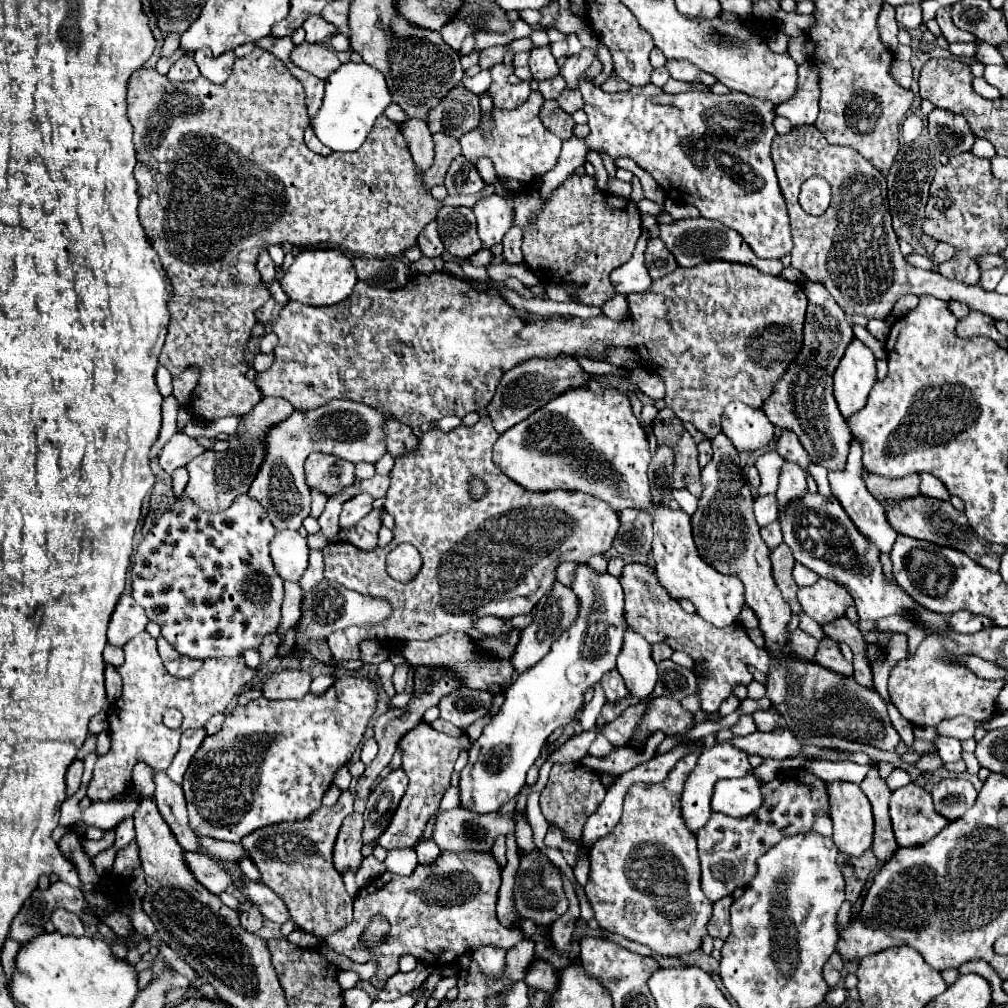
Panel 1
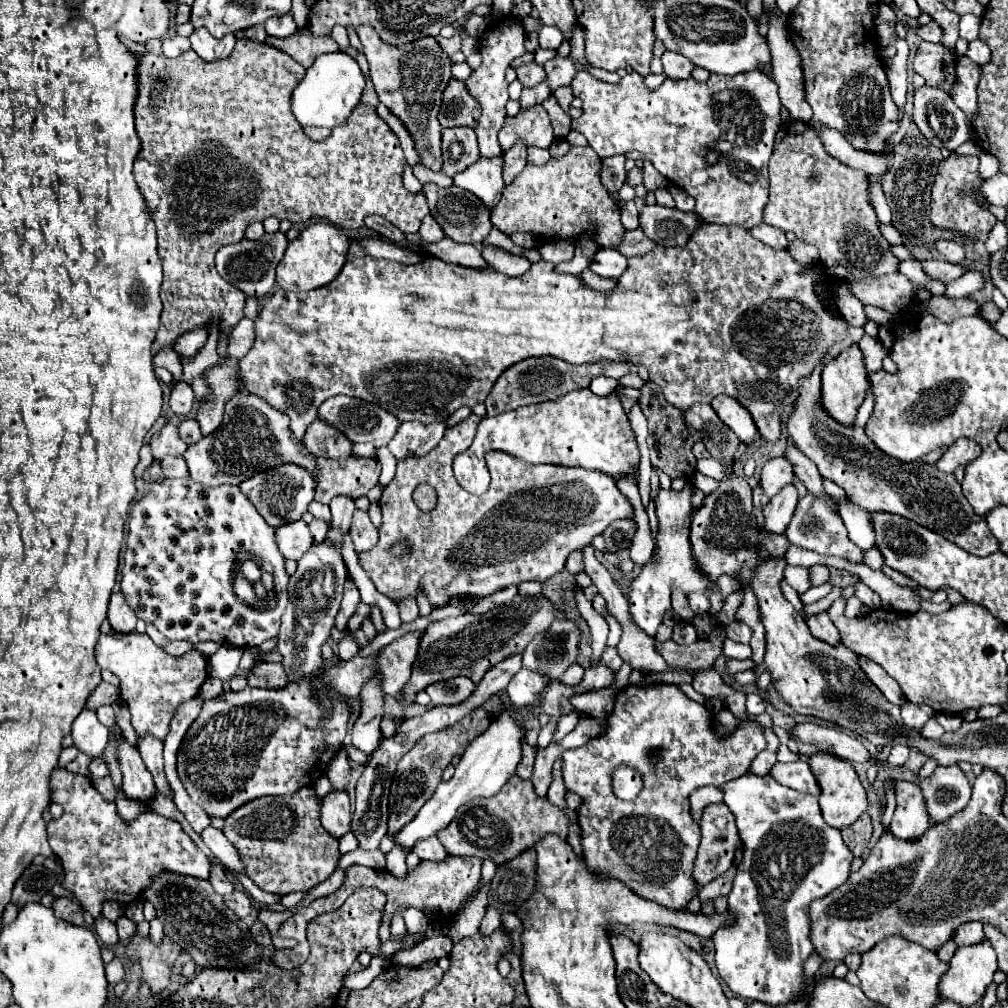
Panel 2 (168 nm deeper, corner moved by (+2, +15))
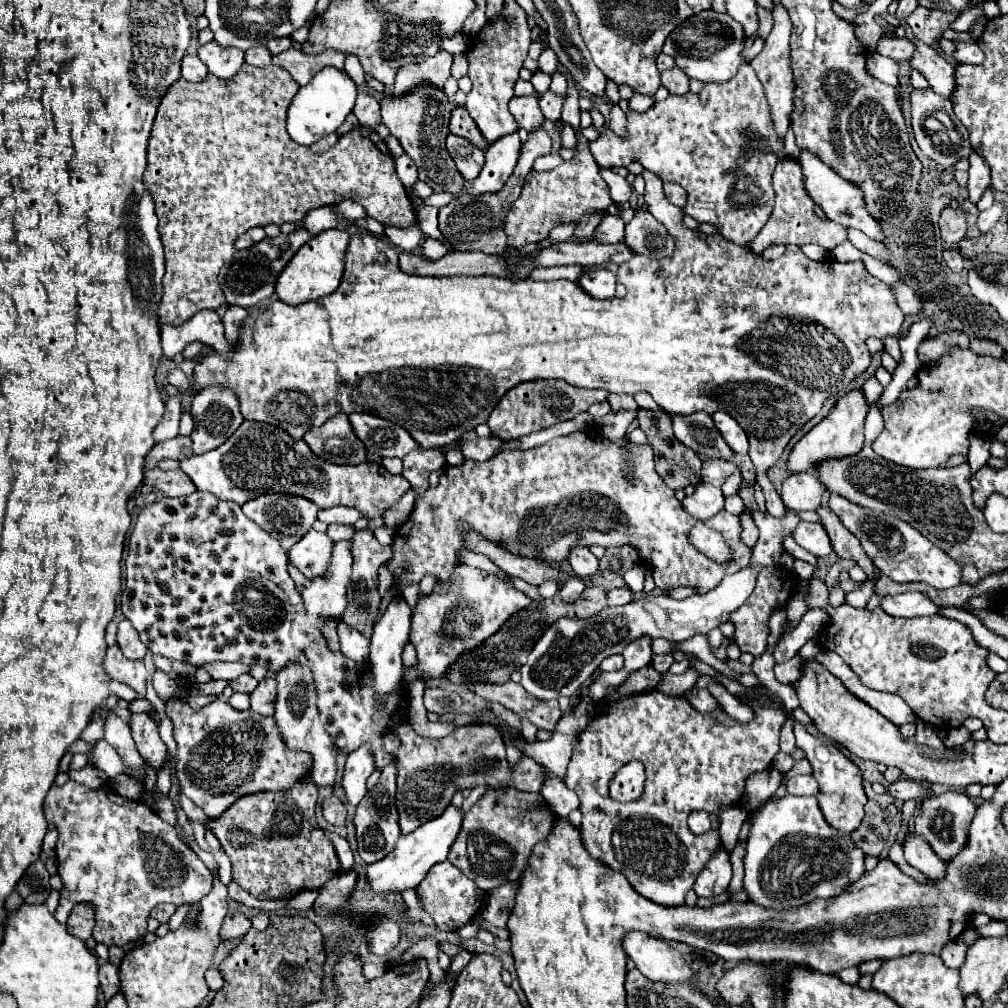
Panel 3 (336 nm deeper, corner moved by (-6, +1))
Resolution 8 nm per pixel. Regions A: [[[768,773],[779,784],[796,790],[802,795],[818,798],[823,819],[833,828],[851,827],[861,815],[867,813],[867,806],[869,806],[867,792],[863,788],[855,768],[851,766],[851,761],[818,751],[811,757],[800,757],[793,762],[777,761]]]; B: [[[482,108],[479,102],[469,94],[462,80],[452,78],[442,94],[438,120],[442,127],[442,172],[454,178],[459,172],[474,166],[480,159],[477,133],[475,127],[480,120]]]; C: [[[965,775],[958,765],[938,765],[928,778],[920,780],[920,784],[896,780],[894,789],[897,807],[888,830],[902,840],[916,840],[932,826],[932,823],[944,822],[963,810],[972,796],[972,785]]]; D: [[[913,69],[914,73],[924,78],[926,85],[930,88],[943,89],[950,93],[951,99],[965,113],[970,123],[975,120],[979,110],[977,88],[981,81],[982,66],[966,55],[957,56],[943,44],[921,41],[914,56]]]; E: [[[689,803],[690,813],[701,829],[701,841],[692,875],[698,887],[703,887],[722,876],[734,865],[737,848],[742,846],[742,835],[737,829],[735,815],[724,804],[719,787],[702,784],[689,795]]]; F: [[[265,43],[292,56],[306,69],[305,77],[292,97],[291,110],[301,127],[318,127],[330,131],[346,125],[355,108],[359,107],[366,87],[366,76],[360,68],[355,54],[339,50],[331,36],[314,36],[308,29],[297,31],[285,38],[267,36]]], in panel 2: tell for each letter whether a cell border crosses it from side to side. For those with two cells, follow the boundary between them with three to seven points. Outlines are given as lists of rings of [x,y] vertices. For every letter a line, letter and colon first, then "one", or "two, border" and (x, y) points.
A: two, border (807, 758), (807, 765), (820, 790), (819, 798)
B: two, border (442, 129), (463, 125), (474, 129)
C: two, border (919, 784), (926, 803), (932, 822)
D: two, border (957, 56), (955, 82), (950, 93)
E: two, border (722, 801), (710, 803), (702, 811), (699, 822)
F: two, border (339, 50), (323, 53), (306, 69)

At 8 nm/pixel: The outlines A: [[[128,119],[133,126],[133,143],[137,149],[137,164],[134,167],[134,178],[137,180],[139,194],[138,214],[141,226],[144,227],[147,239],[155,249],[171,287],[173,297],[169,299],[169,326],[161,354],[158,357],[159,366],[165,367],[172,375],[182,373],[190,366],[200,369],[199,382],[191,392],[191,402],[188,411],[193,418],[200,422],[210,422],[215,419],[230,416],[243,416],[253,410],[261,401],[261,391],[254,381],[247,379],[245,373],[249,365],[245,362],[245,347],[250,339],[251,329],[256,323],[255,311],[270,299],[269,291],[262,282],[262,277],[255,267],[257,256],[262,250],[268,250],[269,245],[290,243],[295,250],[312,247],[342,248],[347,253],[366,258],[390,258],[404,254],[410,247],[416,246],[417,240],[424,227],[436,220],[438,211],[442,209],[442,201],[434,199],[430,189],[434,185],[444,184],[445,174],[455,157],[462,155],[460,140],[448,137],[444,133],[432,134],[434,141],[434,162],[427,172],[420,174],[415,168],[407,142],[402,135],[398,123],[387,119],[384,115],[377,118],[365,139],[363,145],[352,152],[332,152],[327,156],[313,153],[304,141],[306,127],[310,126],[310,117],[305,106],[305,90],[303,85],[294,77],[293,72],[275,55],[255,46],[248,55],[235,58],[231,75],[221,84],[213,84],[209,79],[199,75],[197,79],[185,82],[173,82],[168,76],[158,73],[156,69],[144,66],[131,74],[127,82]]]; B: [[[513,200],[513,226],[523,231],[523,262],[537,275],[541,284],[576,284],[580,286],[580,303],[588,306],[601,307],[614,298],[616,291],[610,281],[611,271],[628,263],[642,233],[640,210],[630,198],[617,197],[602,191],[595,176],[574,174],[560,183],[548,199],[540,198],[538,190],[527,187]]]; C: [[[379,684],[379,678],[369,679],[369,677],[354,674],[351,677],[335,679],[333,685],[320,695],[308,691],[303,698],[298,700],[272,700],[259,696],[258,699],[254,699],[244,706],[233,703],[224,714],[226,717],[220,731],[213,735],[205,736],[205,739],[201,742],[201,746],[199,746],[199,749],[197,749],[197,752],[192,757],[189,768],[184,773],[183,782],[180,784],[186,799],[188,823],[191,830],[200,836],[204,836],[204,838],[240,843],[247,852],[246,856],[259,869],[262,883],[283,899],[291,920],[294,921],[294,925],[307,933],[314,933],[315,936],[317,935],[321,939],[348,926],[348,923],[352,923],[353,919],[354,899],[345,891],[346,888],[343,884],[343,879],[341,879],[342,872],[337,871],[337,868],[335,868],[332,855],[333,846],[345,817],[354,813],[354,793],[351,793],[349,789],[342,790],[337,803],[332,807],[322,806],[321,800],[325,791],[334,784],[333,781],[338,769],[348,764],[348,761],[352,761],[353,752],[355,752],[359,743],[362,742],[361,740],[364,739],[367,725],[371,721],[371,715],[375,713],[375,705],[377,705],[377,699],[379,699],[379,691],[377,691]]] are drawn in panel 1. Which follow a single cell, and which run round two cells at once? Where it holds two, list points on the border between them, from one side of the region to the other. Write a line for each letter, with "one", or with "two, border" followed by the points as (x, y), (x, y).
A: one
B: one
C: two, border (322, 806), (299, 821), (274, 822), (261, 826), (247, 834), (240, 842)

